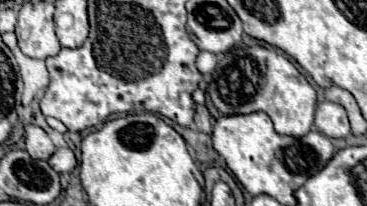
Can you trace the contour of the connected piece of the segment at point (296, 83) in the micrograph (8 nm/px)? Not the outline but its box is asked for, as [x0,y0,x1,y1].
[207,46,317,136]

